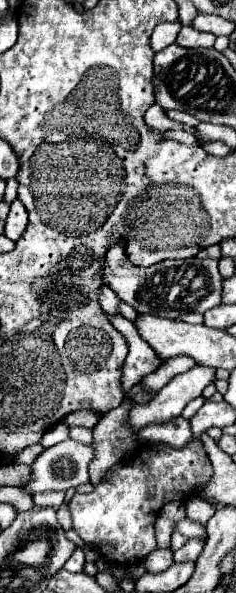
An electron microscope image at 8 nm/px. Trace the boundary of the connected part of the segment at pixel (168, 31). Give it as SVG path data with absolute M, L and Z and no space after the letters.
M160 23L152 33L152 49L160 51L176 41L176 35L180 31L180 23Z

